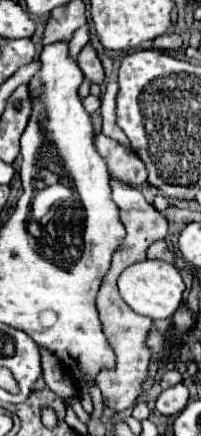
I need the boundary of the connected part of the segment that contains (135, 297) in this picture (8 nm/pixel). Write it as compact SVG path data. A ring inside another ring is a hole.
M143 260L129 266L119 276L119 292L121 292L121 298L135 312L149 316L151 320L163 320L163 318L171 318L175 310L181 306L185 282L173 264L167 264L163 260Z

